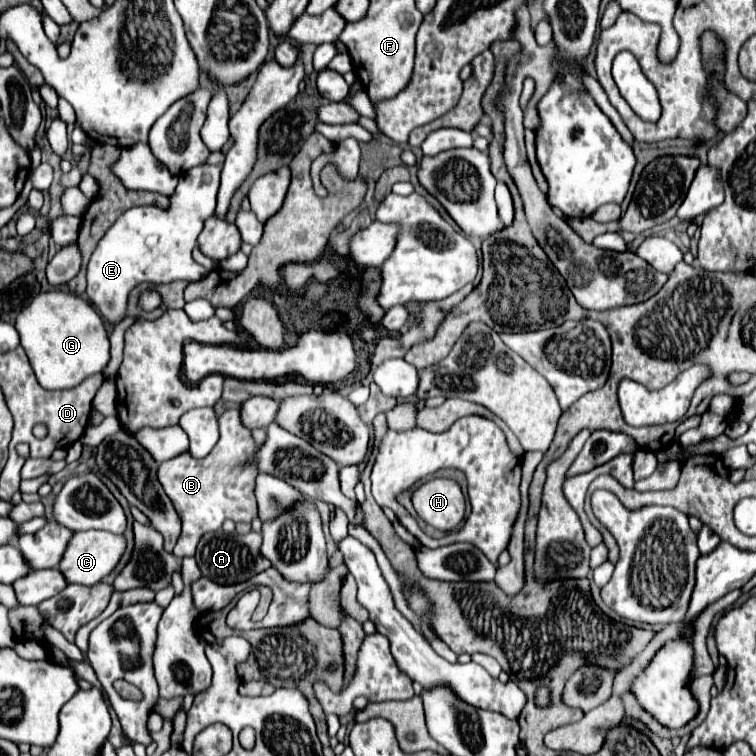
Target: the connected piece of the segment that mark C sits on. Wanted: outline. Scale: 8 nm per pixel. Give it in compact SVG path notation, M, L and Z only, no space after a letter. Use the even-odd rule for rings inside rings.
M106 531L76 533L72 537L68 551L62 557L58 569L64 573L66 581L70 581L70 583L96 585L116 569L116 565L122 561L124 551L126 551L126 537L124 535L114 535L114 533L106 533Z

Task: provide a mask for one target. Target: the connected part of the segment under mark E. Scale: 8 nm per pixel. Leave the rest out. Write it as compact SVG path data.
M218 165L190 169L180 175L176 193L170 197L170 209L164 211L154 205L132 207L106 231L90 257L86 289L88 299L106 321L122 321L128 293L142 281L170 283L178 279L198 281L206 277L206 269L192 259L192 249L196 247L204 221L214 215L220 171Z

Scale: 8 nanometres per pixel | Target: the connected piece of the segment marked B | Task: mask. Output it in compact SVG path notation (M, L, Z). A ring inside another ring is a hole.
M238 407L226 409L218 421L220 441L204 459L194 459L190 453L182 453L158 467L158 481L182 521L182 533L174 547L176 557L194 555L200 537L208 531L218 531L226 519L232 519L234 523L250 523L256 515L254 481L258 477L258 467L254 465L254 457L258 453L258 443L252 439L252 431L242 425Z

